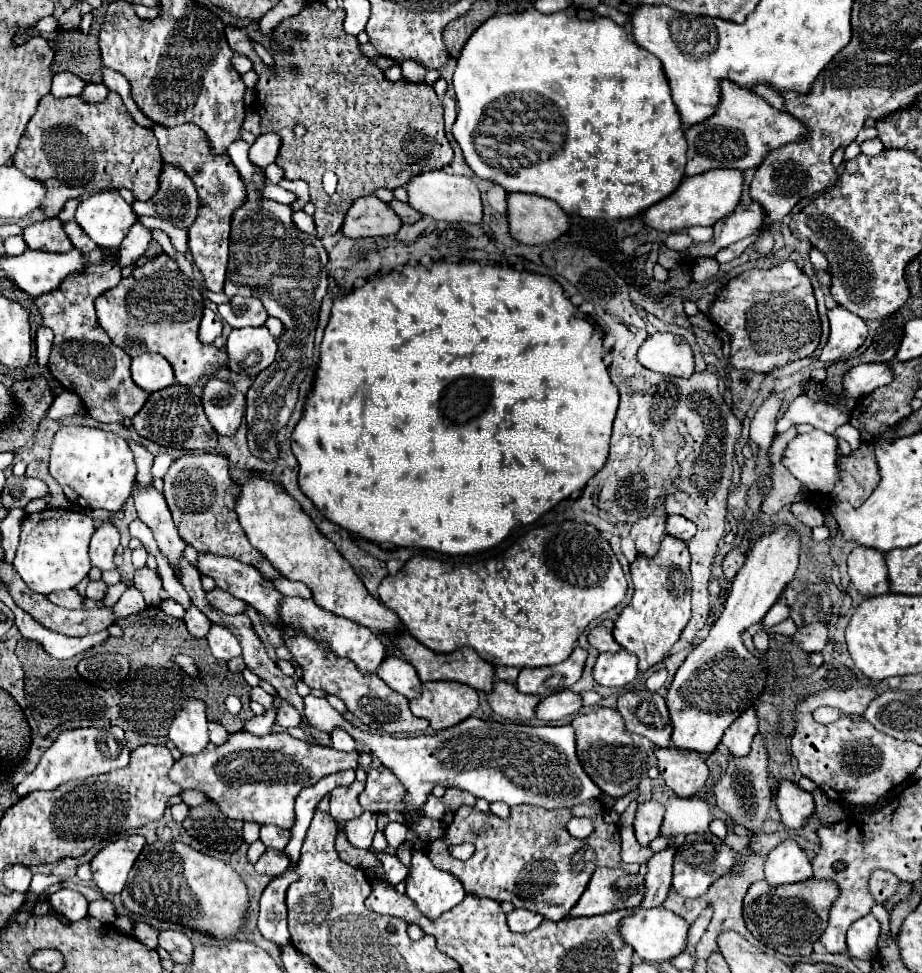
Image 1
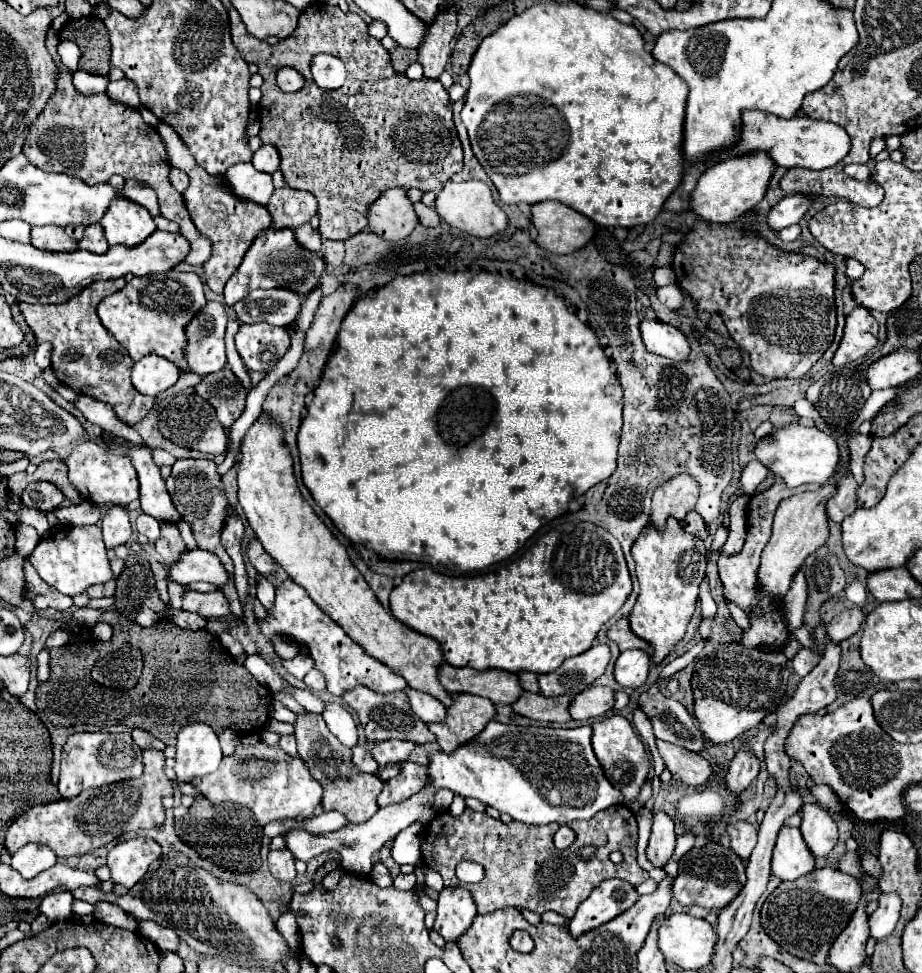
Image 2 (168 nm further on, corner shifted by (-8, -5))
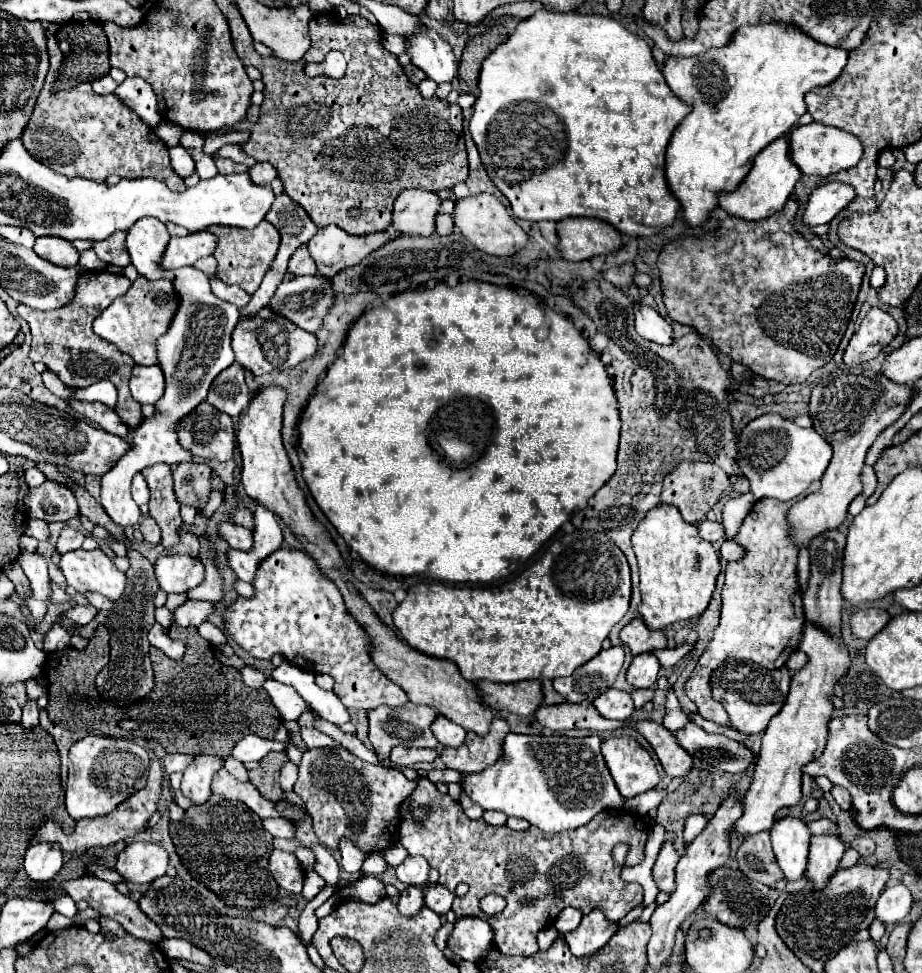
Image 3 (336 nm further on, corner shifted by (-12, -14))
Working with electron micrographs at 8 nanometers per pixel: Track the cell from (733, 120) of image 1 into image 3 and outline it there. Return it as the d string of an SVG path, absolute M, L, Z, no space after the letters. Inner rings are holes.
M818 122L792 128L788 134L788 150L790 160L798 166L802 174L816 174L816 176L830 176L840 170L854 168L862 158L862 144L854 134Z

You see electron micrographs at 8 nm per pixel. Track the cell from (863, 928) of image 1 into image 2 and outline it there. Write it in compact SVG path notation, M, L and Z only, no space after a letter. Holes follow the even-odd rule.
M880 893L878 897L878 909L868 917L870 923L870 935L874 939L884 939L890 935L898 923L900 917L902 899L896 893Z

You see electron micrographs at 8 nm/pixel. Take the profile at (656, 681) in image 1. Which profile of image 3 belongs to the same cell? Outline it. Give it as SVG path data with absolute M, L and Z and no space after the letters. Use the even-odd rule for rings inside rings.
M772 498L758 500L750 514L744 518L738 536L734 538L746 548L744 560L726 564L726 582L722 588L722 614L714 636L700 656L692 676L684 684L684 692L698 706L700 716L720 726L728 726L726 710L710 696L710 674L728 658L752 660L768 670L782 668L788 656L798 650L804 630L802 594L798 594L796 582L796 558L798 552L790 546L788 528L784 516L792 504Z

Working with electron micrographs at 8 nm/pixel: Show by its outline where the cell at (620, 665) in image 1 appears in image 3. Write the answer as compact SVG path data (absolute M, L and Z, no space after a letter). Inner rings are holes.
M638 654L626 672L626 680L634 688L652 688L658 680L658 670L660 664L654 654Z

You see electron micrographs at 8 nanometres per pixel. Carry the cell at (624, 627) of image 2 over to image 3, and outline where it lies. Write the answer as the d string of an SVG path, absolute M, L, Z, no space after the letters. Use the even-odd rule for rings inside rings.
M634 618L630 624L626 624L620 630L620 640L632 650L634 656L642 654L642 652L666 648L664 634L662 632L648 632L648 628L644 628L644 622L640 618Z

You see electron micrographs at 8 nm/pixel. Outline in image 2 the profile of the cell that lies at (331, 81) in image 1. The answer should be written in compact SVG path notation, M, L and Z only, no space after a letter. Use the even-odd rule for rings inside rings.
M312 3L300 15L298 27L292 37L280 41L276 47L260 41L248 33L238 11L228 7L230 17L230 33L238 53L260 67L260 75L264 77L262 99L260 99L260 133L262 143L270 143L280 153L280 171L284 181L294 189L304 189L318 199L318 217L320 217L320 235L324 239L348 239L368 225L368 207L390 187L420 187L440 191L452 175L462 171L462 145L452 121L452 101L448 91L436 79L412 81L406 75L394 71L390 63L390 53L382 47L382 43L368 35L368 25L356 13L342 13L340 7L332 7L328 3ZM326 53L340 57L346 65L346 83L340 89L326 91L320 89L310 73L312 55ZM280 67L294 67L306 79L304 87L296 93L284 93L276 85L276 71ZM420 91L422 91L422 151L426 157L420 157Z

